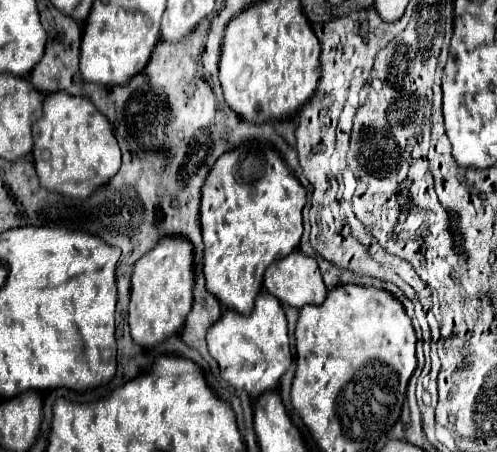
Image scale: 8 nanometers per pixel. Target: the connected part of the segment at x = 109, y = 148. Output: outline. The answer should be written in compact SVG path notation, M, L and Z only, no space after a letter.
M54 92L52 96L46 96L42 102L42 116L31 128L34 138L32 158L34 168L40 180L40 186L58 192L66 198L84 199L90 196L98 186L106 184L120 168L120 148L114 138L112 124L102 116L96 106L82 96L68 96L66 92Z

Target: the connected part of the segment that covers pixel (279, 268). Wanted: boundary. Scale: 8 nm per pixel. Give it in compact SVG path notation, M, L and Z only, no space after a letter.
M294 250L286 258L276 260L264 272L264 288L282 304L294 308L322 304L328 292L316 260L302 254L300 250Z

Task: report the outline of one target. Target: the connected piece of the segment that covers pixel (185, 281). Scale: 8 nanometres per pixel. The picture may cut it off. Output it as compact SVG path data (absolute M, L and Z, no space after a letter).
M164 236L152 252L146 252L132 270L130 280L130 308L128 324L134 342L140 346L156 346L168 336L176 334L192 310L194 288L194 254L192 244L178 236Z

